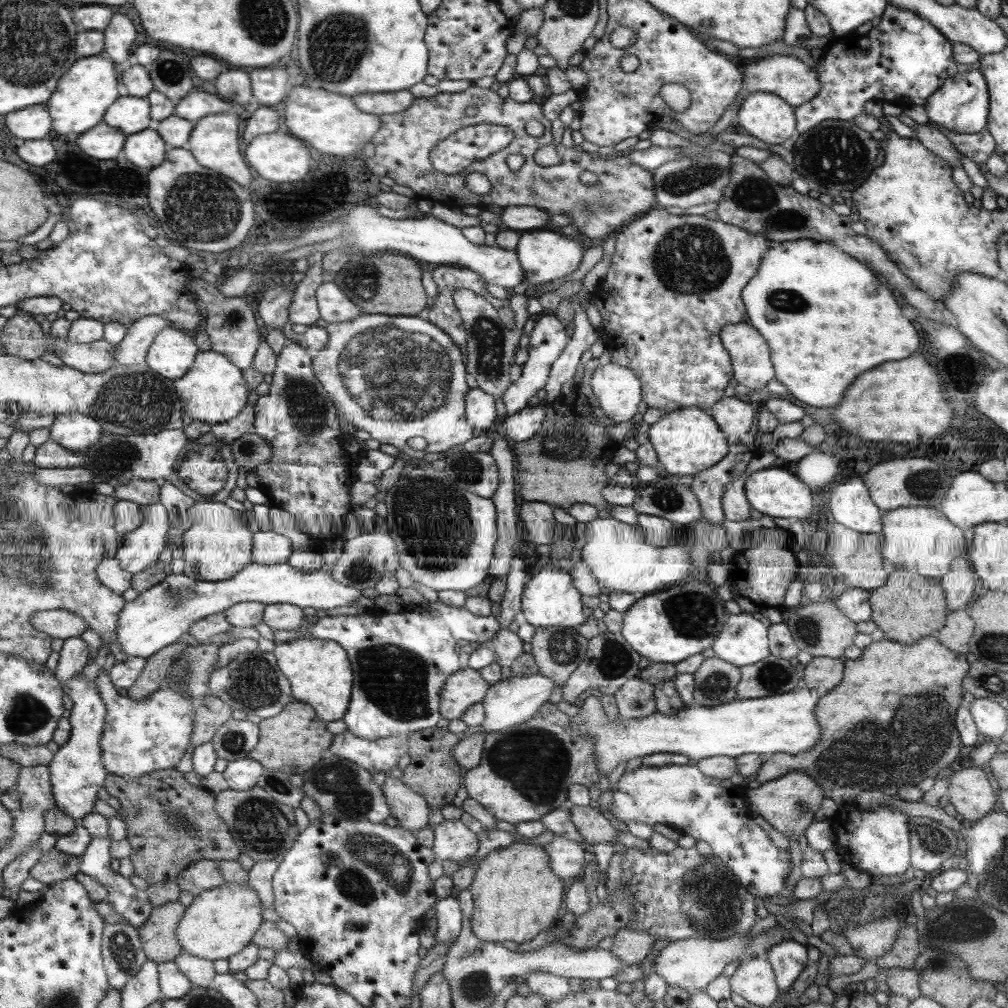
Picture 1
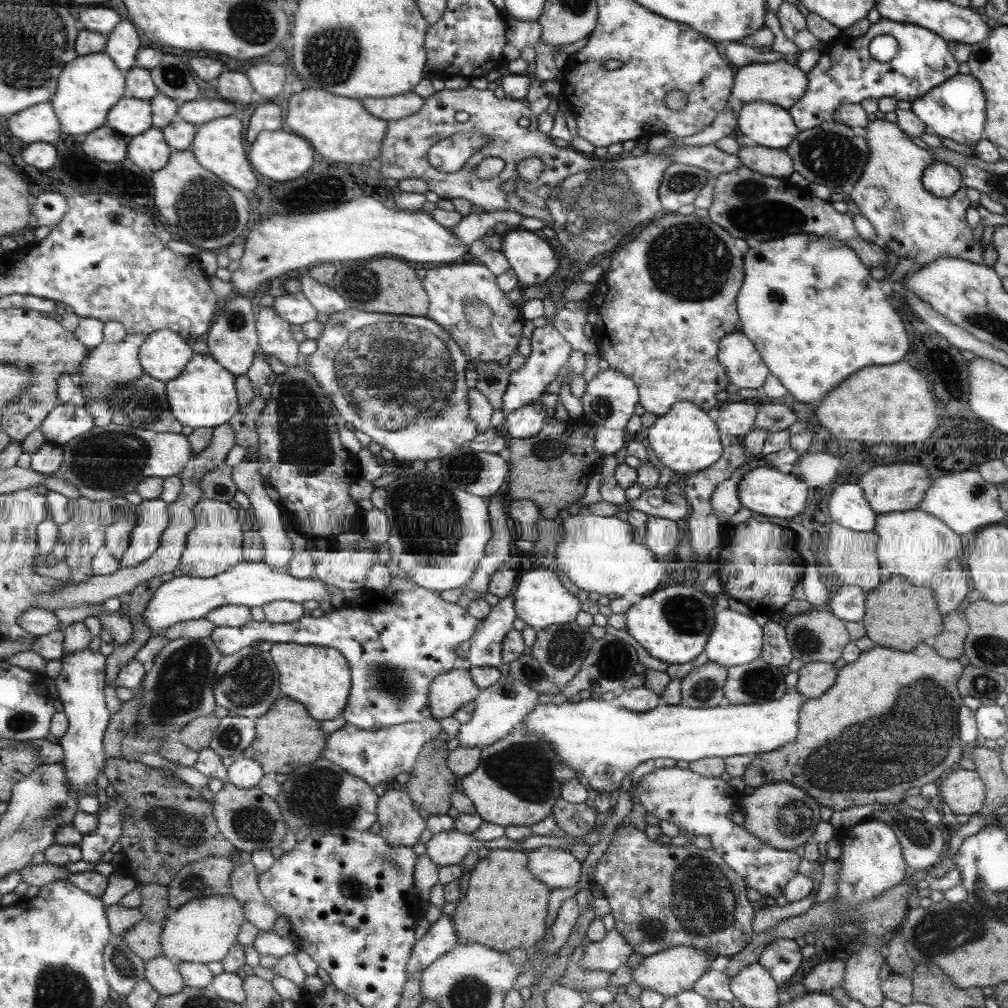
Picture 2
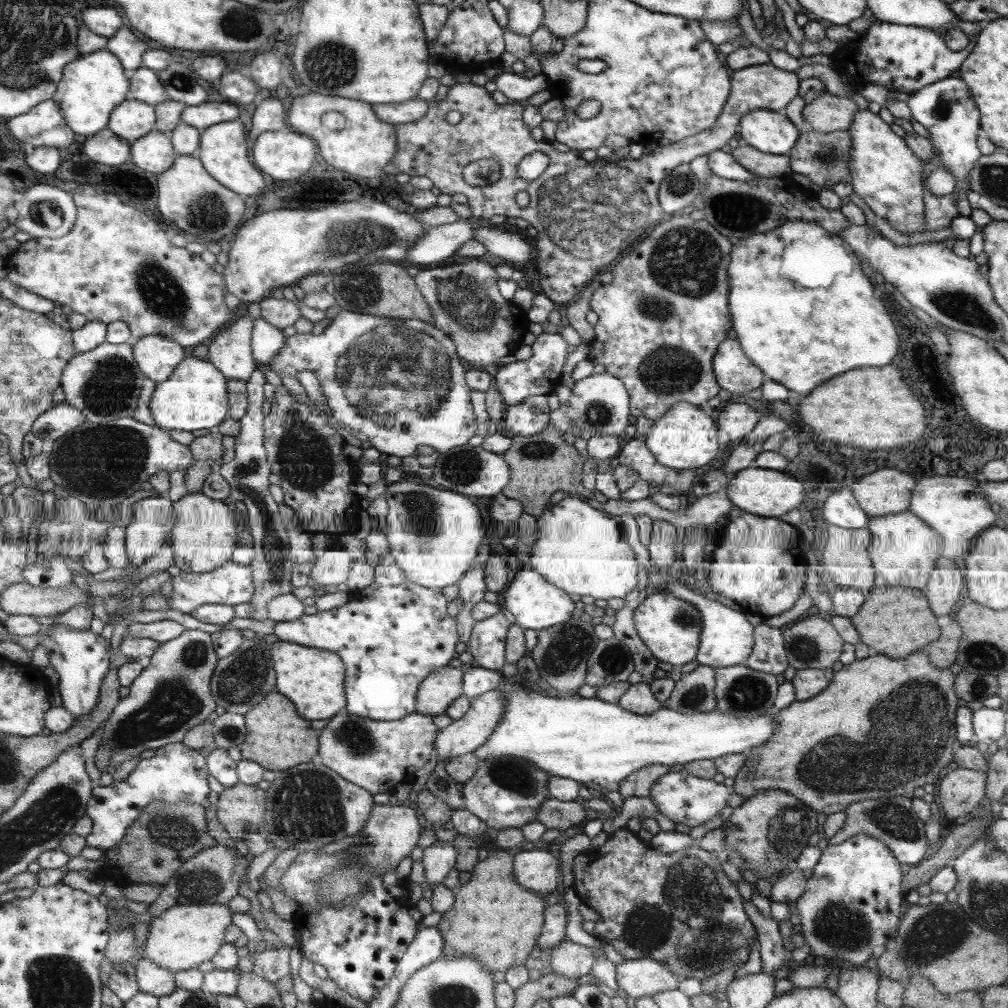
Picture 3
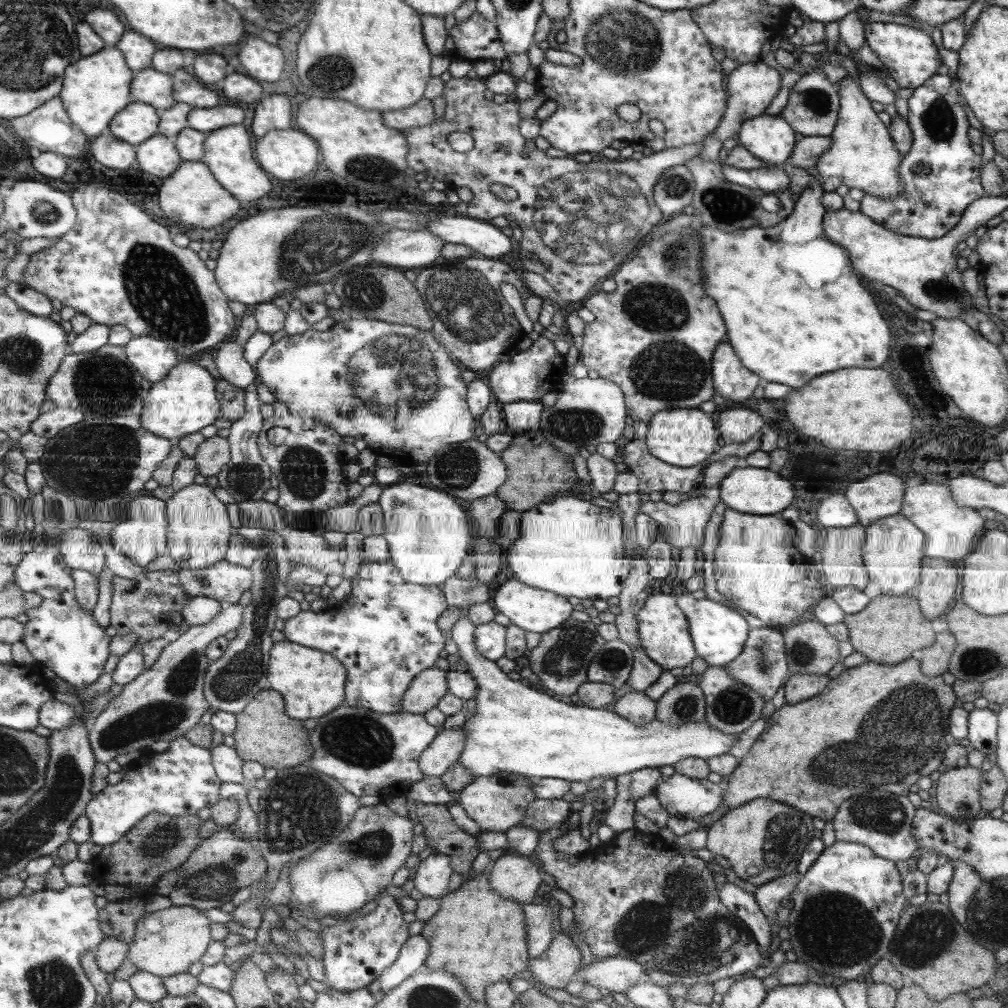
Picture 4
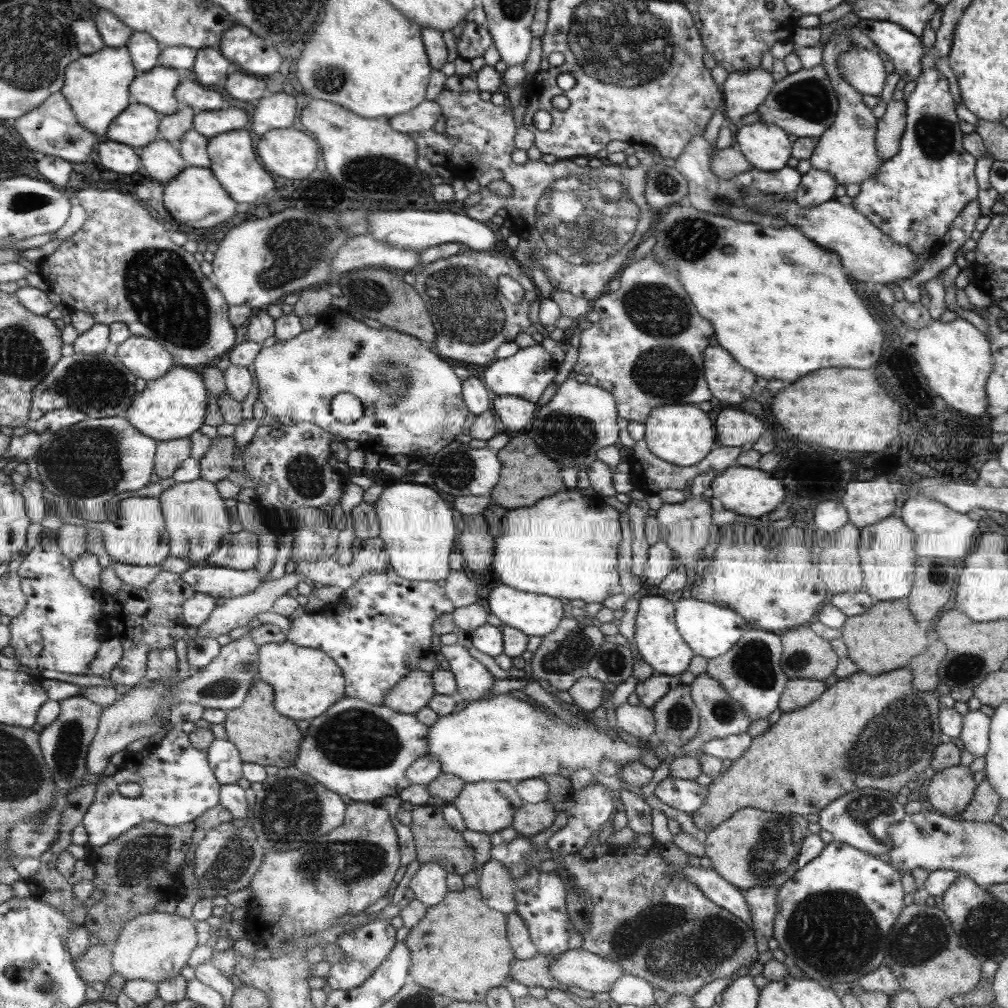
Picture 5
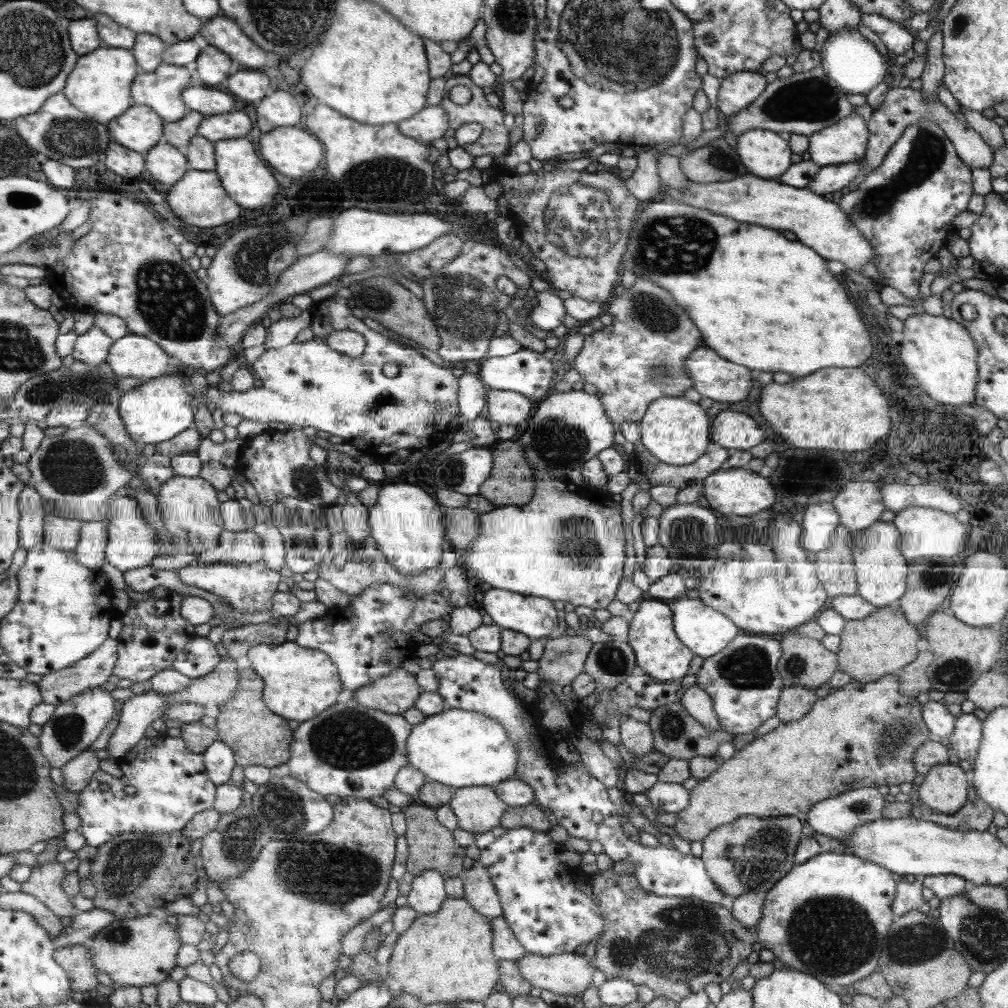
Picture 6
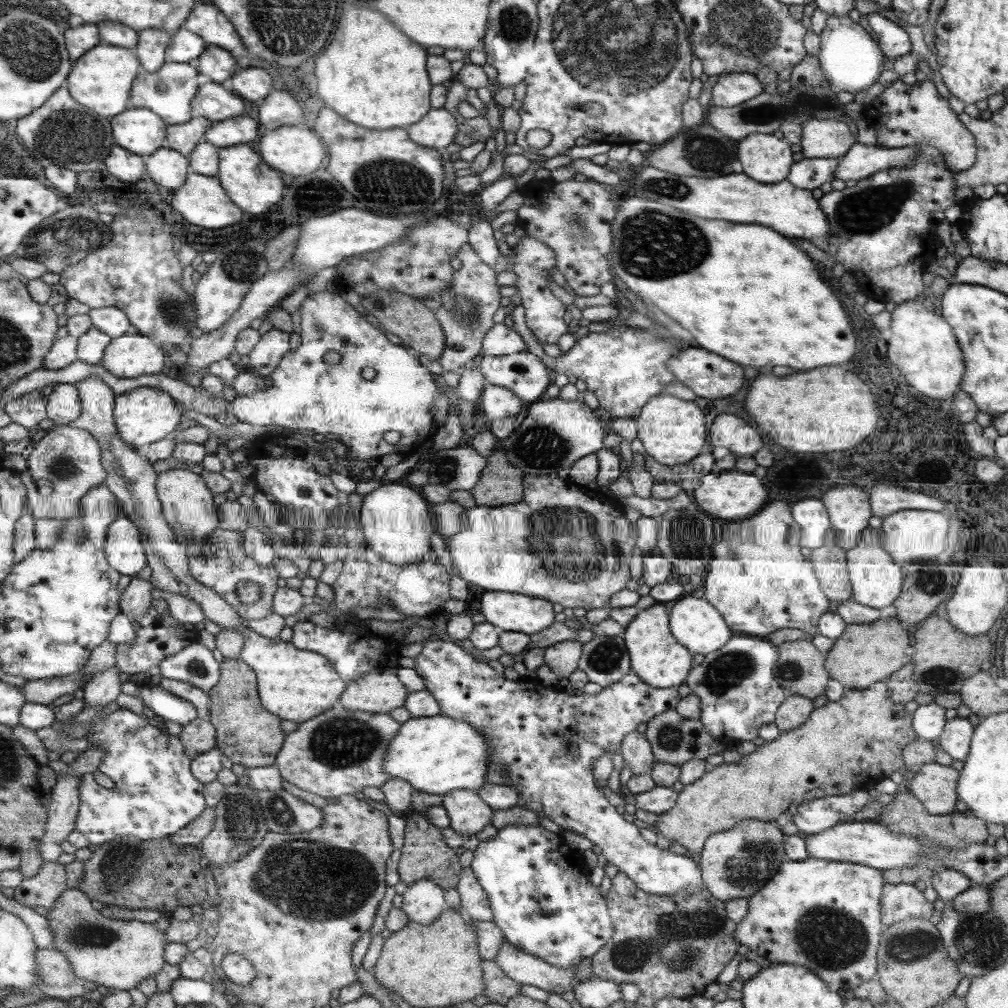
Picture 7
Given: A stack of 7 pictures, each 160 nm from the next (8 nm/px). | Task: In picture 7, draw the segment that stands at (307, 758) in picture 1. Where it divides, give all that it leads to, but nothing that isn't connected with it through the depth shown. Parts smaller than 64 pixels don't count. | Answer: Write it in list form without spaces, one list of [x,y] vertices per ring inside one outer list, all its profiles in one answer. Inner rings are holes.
[[[224,658],[219,684],[209,692],[211,697],[209,720],[218,732],[218,748],[233,763],[243,767],[266,767],[274,764],[281,750],[285,733],[277,716],[263,709],[258,696],[257,676],[254,669],[241,659]]]

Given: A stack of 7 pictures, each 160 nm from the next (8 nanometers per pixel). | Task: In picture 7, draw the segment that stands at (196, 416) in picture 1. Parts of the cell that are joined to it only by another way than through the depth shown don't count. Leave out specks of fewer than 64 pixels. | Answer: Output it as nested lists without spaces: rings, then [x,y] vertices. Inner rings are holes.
[[[141,387],[116,395],[115,421],[119,428],[119,437],[131,447],[143,451],[151,444],[165,440],[171,432],[179,429],[184,417],[175,405],[174,397],[161,388]]]

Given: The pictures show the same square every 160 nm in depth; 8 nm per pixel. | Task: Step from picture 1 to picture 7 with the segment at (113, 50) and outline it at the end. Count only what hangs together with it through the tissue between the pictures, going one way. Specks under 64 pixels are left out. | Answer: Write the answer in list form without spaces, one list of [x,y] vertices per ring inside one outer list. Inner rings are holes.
[[[155,28],[138,31],[138,33],[140,41],[135,49],[143,68],[152,73],[159,72],[166,62],[166,52],[173,34],[168,30]]]

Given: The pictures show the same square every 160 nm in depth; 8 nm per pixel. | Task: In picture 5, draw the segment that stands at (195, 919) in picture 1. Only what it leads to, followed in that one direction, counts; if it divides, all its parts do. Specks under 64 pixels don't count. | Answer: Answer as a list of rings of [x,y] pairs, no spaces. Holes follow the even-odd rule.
[[[165,912],[143,914],[125,924],[119,938],[113,943],[113,969],[126,981],[163,983],[182,975],[183,968],[190,962],[191,953],[198,946],[199,932],[193,918]]]

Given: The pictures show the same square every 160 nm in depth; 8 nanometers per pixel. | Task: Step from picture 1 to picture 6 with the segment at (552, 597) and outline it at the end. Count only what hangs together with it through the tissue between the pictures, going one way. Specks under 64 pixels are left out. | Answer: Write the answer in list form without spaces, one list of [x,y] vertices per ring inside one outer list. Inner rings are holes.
[[[490,588],[484,592],[480,600],[483,612],[491,617],[493,624],[505,630],[520,632],[531,640],[547,637],[547,634],[557,626],[555,608],[543,597],[523,596],[515,592]]]

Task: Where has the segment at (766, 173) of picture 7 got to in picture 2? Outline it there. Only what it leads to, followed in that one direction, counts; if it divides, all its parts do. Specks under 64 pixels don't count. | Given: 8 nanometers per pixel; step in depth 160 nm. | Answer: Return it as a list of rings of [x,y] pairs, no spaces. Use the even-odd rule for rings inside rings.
[[[766,101],[747,103],[739,111],[736,125],[748,143],[768,149],[784,150],[799,131],[787,109]]]

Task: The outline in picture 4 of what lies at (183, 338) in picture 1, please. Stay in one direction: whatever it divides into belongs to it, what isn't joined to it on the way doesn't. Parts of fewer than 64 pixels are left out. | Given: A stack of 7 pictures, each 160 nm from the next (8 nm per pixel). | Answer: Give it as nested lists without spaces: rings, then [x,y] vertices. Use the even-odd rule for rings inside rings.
[[[154,336],[133,337],[124,347],[129,360],[144,376],[145,383],[161,382],[183,358],[166,341]]]

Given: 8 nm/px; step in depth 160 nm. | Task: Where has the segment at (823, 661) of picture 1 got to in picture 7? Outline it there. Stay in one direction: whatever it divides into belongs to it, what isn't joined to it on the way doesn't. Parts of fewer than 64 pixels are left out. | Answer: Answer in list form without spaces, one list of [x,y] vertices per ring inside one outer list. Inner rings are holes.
[[[788,694],[774,717],[778,732],[789,732],[805,723],[814,711],[811,701],[809,697]]]

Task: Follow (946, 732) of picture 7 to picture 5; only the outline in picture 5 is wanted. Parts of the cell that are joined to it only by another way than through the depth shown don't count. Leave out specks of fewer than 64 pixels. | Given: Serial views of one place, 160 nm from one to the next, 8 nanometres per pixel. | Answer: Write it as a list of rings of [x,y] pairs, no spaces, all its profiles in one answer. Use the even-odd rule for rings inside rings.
[[[979,709],[967,711],[962,716],[962,725],[958,738],[973,757],[983,756],[989,746],[988,728],[989,717],[981,713]]]

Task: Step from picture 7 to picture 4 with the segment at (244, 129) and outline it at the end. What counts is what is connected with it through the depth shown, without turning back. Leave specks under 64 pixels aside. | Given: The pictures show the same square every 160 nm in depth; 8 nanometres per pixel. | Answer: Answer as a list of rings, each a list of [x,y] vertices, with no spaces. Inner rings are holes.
[[[219,106],[219,108],[195,108],[188,121],[191,127],[206,134],[233,124],[243,124],[245,110],[237,106]]]

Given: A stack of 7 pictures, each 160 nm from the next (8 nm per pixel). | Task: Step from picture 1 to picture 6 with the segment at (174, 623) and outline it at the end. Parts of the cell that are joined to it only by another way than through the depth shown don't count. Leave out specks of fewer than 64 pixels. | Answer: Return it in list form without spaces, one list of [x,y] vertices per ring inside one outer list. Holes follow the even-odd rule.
[[[262,562],[247,564],[195,564],[183,567],[178,571],[180,580],[189,586],[196,586],[212,592],[228,602],[229,606],[240,612],[263,612],[272,610],[273,594],[275,594],[275,584],[281,581],[280,574],[271,571]]]

